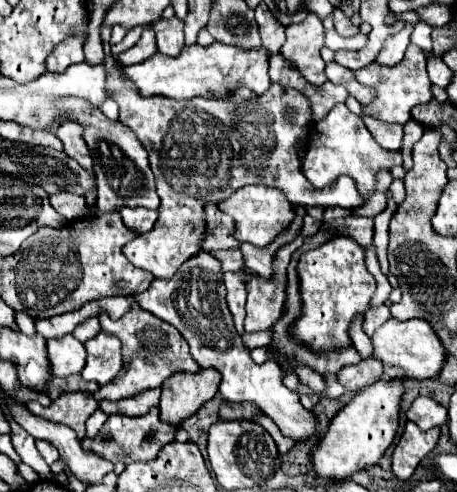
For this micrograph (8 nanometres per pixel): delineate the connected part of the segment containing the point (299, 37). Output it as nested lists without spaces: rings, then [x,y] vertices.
[[[307,14],[307,18],[299,24],[287,26],[287,42],[281,48],[281,54],[293,62],[299,72],[313,84],[321,86],[325,76],[325,62],[321,58],[325,28],[317,14]]]

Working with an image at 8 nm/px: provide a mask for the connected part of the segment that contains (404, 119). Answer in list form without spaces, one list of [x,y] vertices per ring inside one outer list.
[[[409,44],[405,58],[397,66],[379,66],[377,62],[371,62],[369,66],[355,72],[355,78],[363,86],[371,86],[375,90],[375,100],[367,106],[361,106],[361,112],[365,116],[377,118],[381,122],[397,122],[407,124],[411,118],[413,106],[427,104],[431,100],[431,80],[427,76],[427,60],[429,54],[421,50],[415,44]]]

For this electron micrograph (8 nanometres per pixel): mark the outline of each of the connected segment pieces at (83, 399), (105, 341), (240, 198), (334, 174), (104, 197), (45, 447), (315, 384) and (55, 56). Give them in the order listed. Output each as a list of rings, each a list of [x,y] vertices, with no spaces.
[[[67,392],[53,400],[49,406],[43,406],[39,402],[27,402],[27,408],[35,416],[73,428],[77,432],[77,438],[81,440],[85,436],[85,420],[99,408],[99,402],[93,398],[93,394]]]
[[[99,332],[95,338],[85,342],[87,364],[81,370],[81,376],[97,384],[111,382],[117,372],[123,368],[121,342],[115,336]]]
[[[243,186],[243,188],[239,188],[235,194],[231,194],[231,198],[227,198],[219,204],[219,210],[235,218],[235,222],[237,222],[235,238],[239,242],[249,242],[249,244],[259,246],[259,248],[271,244],[275,240],[275,236],[285,232],[295,218],[293,206],[285,198],[285,194],[279,190],[273,190],[273,188],[265,188],[265,186]]]
[[[345,104],[335,106],[323,120],[317,122],[313,128],[309,140],[307,140],[307,152],[303,158],[303,172],[307,180],[311,182],[313,188],[323,188],[337,180],[339,176],[351,176],[359,190],[363,194],[373,194],[375,192],[375,176],[381,168],[391,168],[391,166],[401,166],[403,158],[401,152],[391,152],[381,148],[371,132],[365,128],[363,120],[355,116],[353,112],[347,110]]]
[[[59,98],[55,108],[63,114],[63,120],[77,122],[83,126],[83,140],[87,142],[93,158],[93,170],[97,174],[97,214],[115,212],[121,206],[143,206],[149,210],[157,210],[157,194],[155,194],[155,178],[147,162],[147,150],[139,142],[127,126],[121,122],[109,120],[99,108],[91,106],[91,102],[83,102],[83,98]]]
[[[37,440],[37,442],[35,442],[35,446],[37,446],[39,454],[43,456],[43,460],[45,460],[47,464],[53,464],[53,462],[57,462],[57,460],[59,460],[59,452],[57,452],[57,450],[55,450],[55,446],[51,446],[49,442]]]
[[[297,364],[297,366],[295,366],[295,372],[299,374],[299,380],[301,380],[303,384],[307,384],[309,388],[313,388],[313,390],[317,390],[317,392],[321,392],[321,390],[325,388],[323,376],[321,376],[319,372],[315,372],[313,368],[303,366],[303,364]]]
[[[75,34],[75,38],[65,38],[47,58],[47,70],[61,74],[73,64],[79,64],[85,60],[83,46],[85,46],[87,34]]]

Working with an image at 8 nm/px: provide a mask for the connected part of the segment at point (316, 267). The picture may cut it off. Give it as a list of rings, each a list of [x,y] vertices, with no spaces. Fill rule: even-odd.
[[[335,236],[323,246],[301,254],[297,272],[299,272],[299,286],[303,296],[303,316],[291,326],[295,338],[299,338],[301,342],[309,344],[315,350],[331,350],[351,344],[349,324],[357,314],[363,314],[369,308],[369,300],[375,294],[375,278],[367,272],[363,258],[365,258],[365,250],[353,238],[343,238],[343,236]]]

